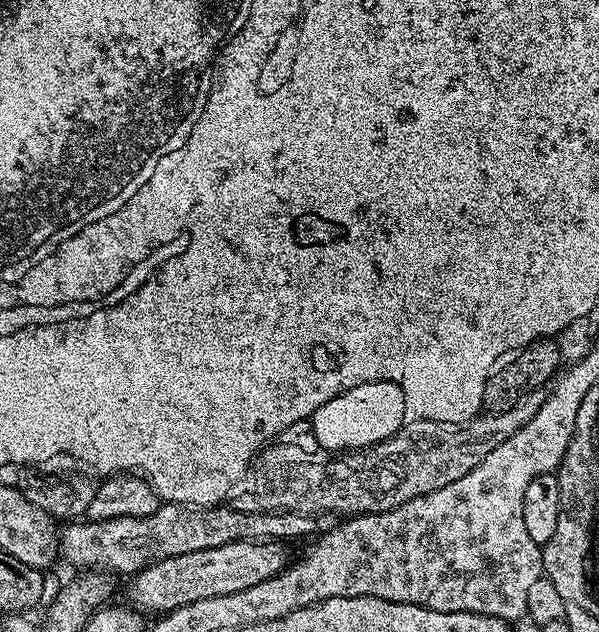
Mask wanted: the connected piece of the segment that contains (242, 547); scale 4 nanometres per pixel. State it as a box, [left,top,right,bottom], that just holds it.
[126,541,288,613]

